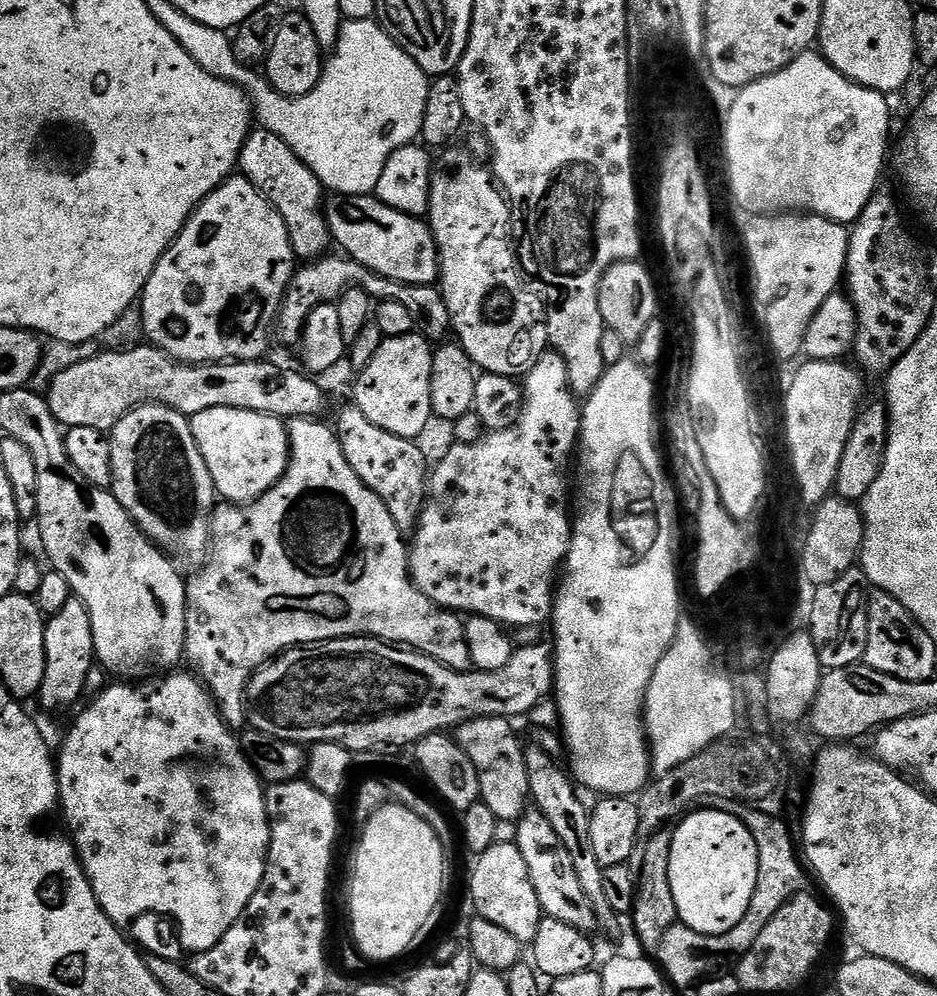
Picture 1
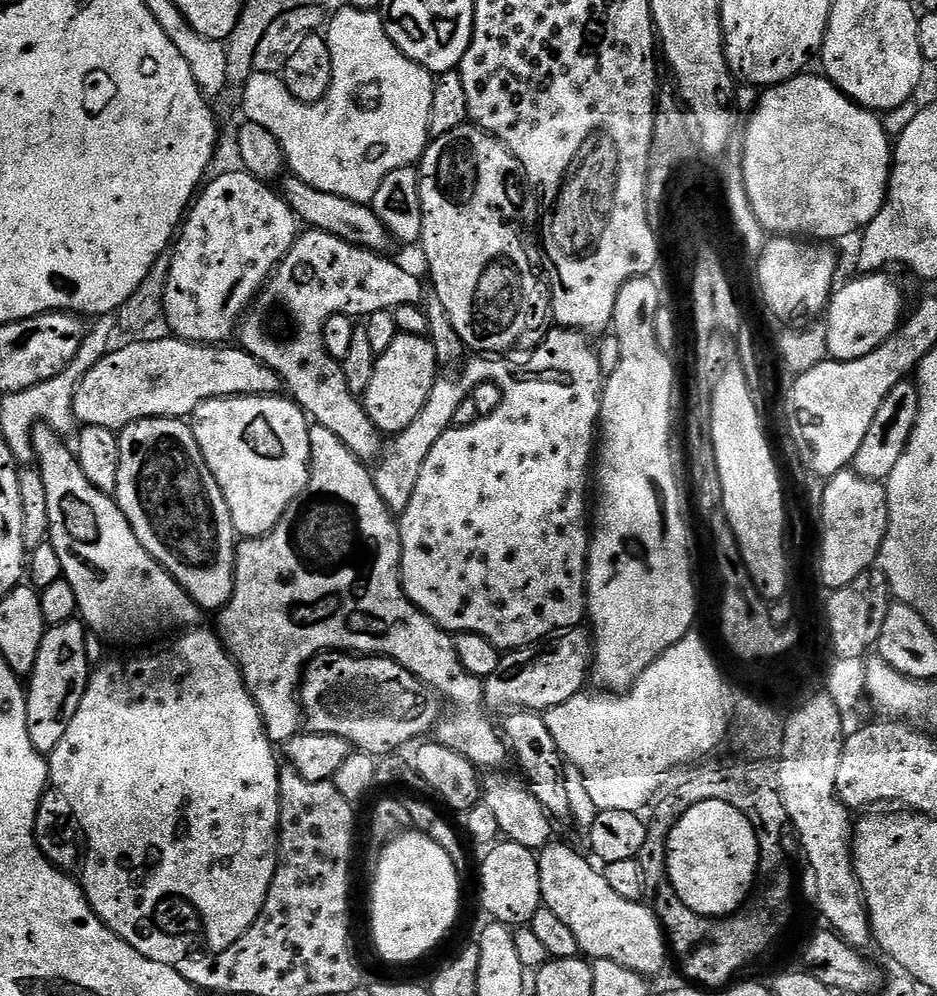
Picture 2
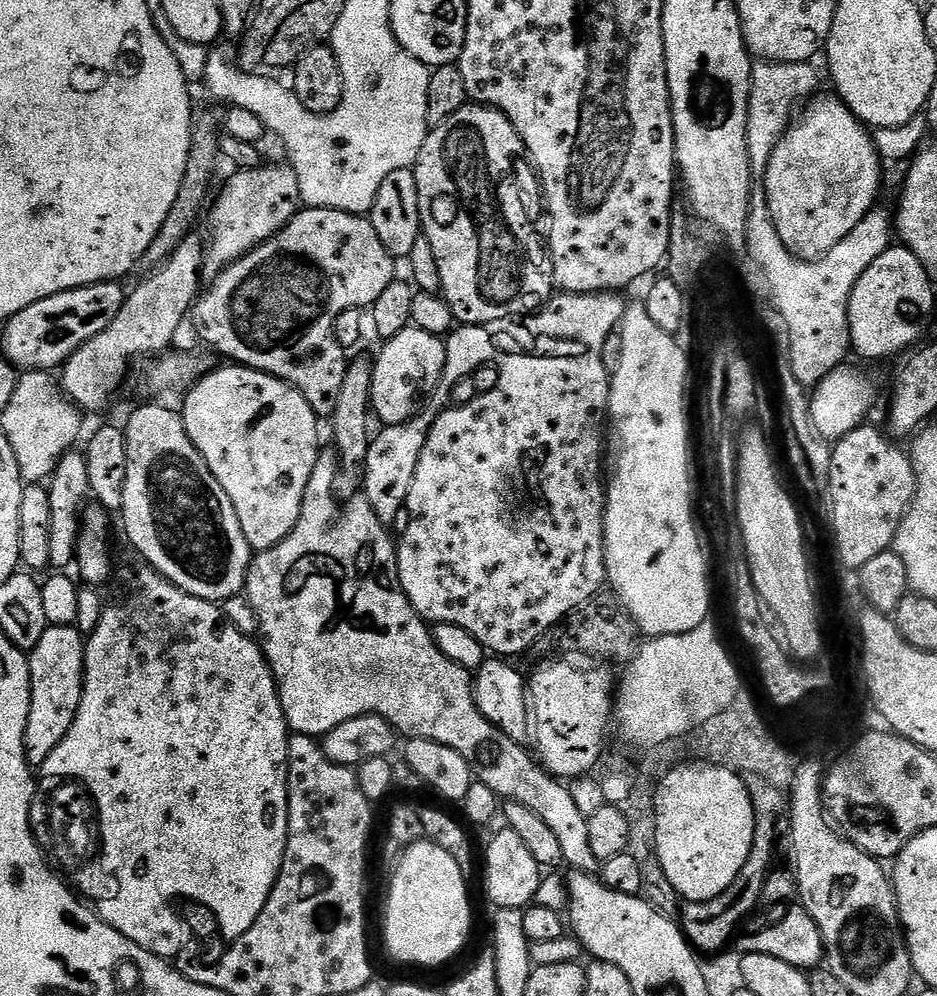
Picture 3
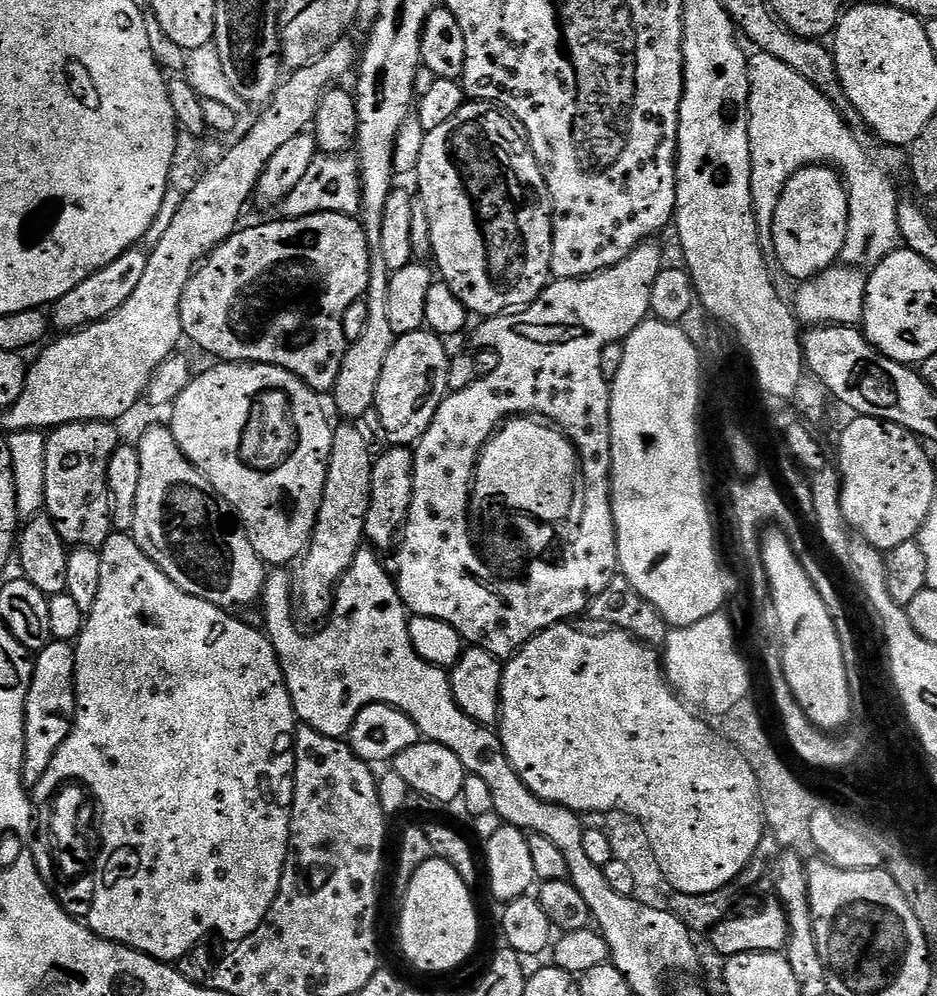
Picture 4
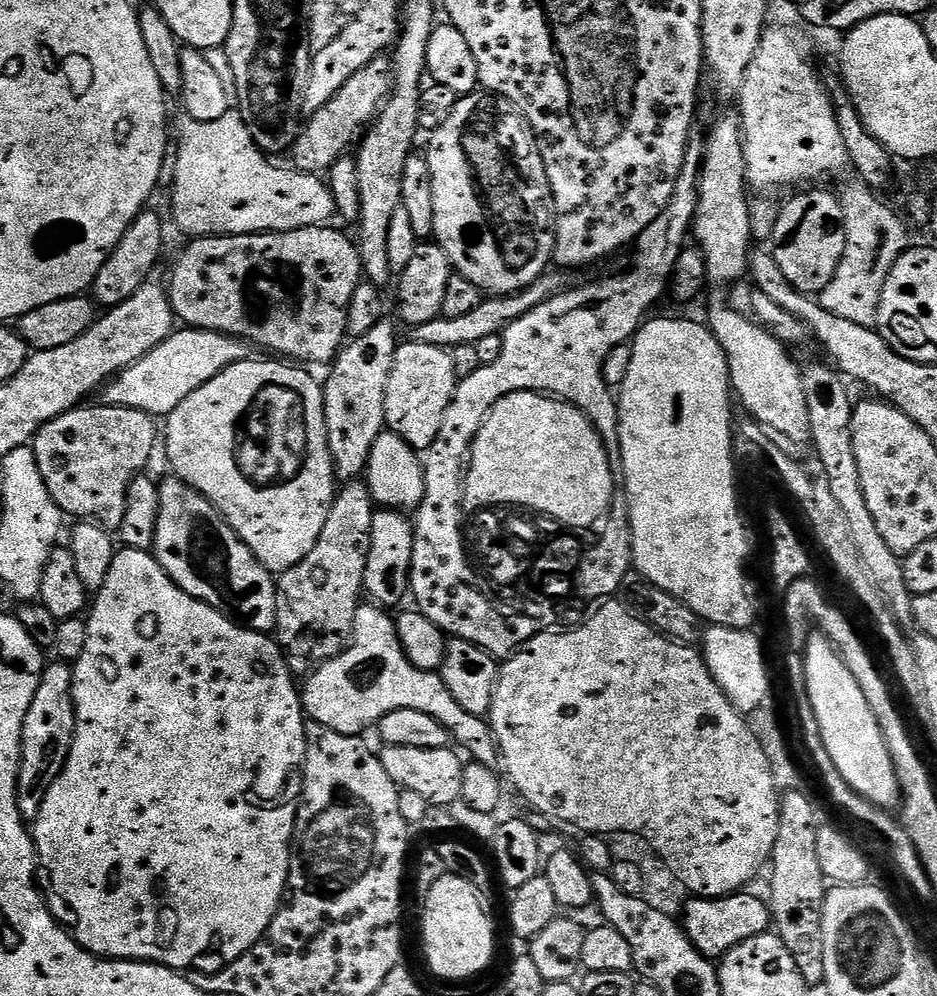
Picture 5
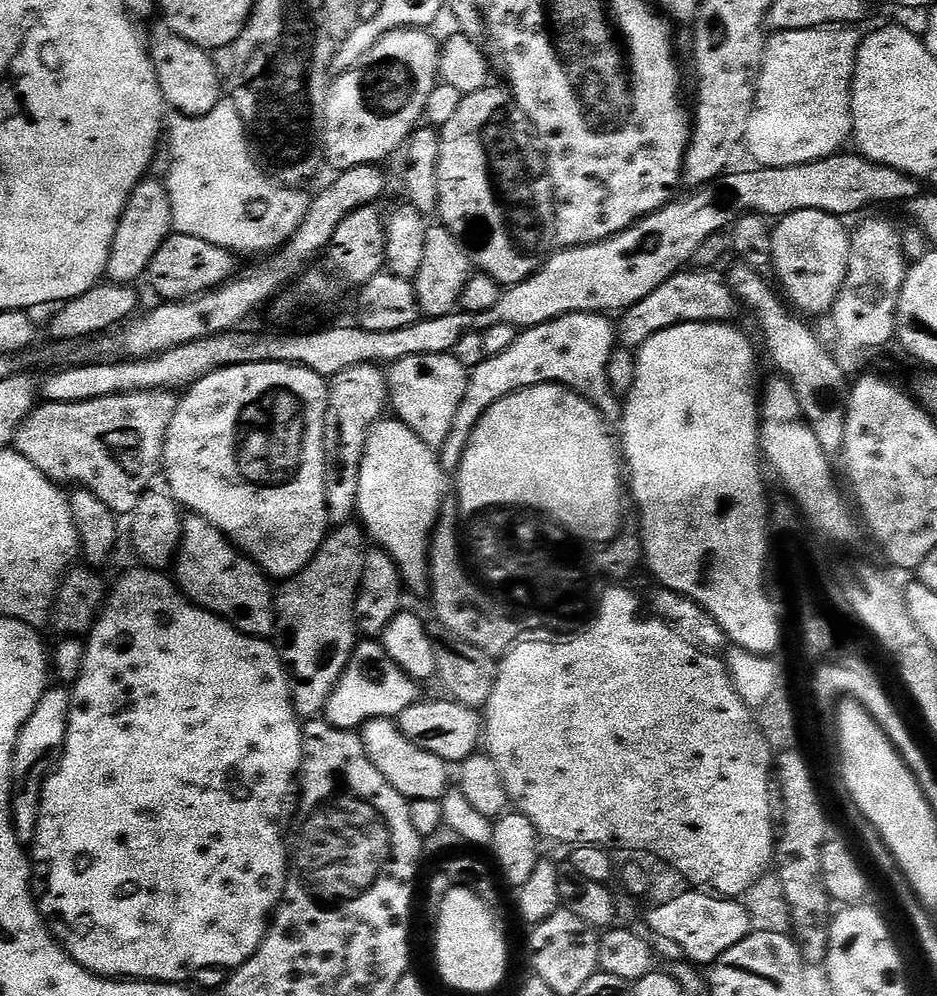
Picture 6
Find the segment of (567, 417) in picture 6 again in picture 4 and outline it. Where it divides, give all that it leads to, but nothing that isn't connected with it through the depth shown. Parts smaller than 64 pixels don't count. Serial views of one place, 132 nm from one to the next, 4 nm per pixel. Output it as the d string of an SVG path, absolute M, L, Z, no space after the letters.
M515 417L507 421L484 445L473 476L472 500L480 500L480 496L484 496L484 500L504 496L504 500L508 500L508 504L516 504L516 508L532 508L536 516L556 520L556 516L562 516L564 508L568 508L576 452L576 448L559 429L534 418Z

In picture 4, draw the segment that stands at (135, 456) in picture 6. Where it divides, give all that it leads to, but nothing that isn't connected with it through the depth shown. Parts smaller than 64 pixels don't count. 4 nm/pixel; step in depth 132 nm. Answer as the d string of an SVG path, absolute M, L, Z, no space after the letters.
M95 420L90 424L63 424L61 428L53 428L47 433L44 442L46 454L46 494L44 508L46 514L54 522L61 540L73 549L103 548L114 529L112 527L112 504L108 501L108 483L106 470L112 455L122 443L122 437L115 432L108 422Z

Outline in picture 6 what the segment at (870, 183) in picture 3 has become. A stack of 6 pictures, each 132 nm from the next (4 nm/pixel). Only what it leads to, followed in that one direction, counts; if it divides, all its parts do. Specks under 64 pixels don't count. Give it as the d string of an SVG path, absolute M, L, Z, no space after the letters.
M798 210L791 212L788 216L779 217L777 224L780 225L772 228L771 267L774 272L776 268L776 276L780 279L781 284L779 287L786 297L787 303L805 317L820 316L823 312L824 315L831 313L836 296L839 294L848 272L847 264L850 258L851 242L849 229L844 229L845 221L839 216L832 216L822 210Z

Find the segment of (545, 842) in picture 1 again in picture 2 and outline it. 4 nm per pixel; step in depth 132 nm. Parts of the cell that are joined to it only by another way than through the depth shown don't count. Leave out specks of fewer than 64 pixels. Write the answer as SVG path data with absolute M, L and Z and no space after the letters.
M549 842L538 852L538 878L540 879L540 898L543 907L549 908L555 917L570 926L574 938L578 938L580 952L593 961L609 960L618 962L642 977L653 978L664 968L664 959L670 956L666 943L666 933L656 918L656 913L647 903L627 900L610 890L610 882L599 871L596 872L568 844Z

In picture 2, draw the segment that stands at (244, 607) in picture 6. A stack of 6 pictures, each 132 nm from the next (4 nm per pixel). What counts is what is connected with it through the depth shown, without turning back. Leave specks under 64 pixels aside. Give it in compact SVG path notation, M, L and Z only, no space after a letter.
M156 416L153 420L136 420L132 424L127 424L119 433L120 437L120 461L118 462L118 486L114 493L114 499L119 504L122 514L130 522L138 542L147 552L157 560L163 568L168 569L168 573L183 586L184 591L188 593L191 600L196 601L197 608L207 610L219 610L228 603L234 590L234 570L236 569L236 545L238 537L234 530L234 522L230 518L230 510L226 506L226 498L222 498L222 490L210 474L210 466L206 466L206 458L202 458L202 450L198 450L198 442L192 433L191 423L185 422L180 418L169 418L166 416Z

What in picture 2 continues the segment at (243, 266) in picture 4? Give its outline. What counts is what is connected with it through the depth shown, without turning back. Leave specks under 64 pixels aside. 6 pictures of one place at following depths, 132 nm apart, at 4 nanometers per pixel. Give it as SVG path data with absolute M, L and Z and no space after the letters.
M301 231L292 249L284 255L284 261L272 271L267 284L257 292L255 300L248 305L238 324L239 347L277 372L286 392L288 388L287 395L295 400L305 416L326 426L326 430L330 430L330 434L334 434L334 438L338 438L346 450L365 462L375 461L379 457L382 451L382 433L368 416L361 397L355 396L346 386L343 363L335 360L326 350L322 330L326 326L326 318L334 314L366 318L375 312L395 310L403 304L421 303L425 285L420 284L414 273L407 272L402 265L395 264L388 258L387 255L371 252L369 248L351 244L329 232Z

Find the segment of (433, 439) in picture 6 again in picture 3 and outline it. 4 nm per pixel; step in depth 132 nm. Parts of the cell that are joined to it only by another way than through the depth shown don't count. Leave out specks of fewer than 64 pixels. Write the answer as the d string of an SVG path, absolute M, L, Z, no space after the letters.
M409 326L392 340L383 341L382 347L372 365L371 411L375 419L377 416L381 420L381 425L407 424L417 415L420 399L435 392L440 384L446 362L445 341L434 334L426 334L426 330Z

